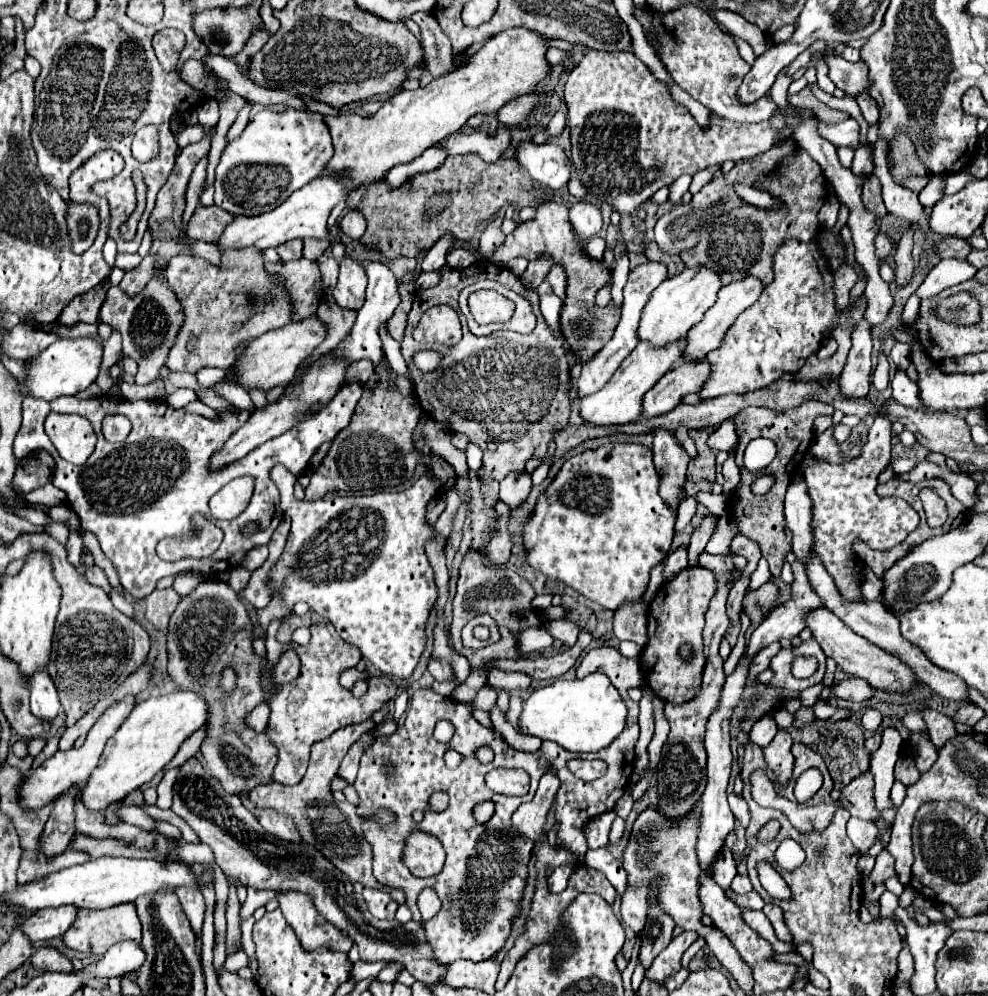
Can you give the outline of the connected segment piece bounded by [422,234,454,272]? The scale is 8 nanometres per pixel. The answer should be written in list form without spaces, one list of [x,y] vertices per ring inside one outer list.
[[[444,234],[436,240],[436,244],[430,248],[430,252],[426,254],[424,262],[422,262],[422,270],[438,270],[440,266],[446,264],[446,254],[450,252],[450,248],[454,246],[454,238],[450,234]]]

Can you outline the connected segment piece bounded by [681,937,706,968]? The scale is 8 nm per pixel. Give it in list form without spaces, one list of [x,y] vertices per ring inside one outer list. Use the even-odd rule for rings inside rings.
[[[699,937],[683,954],[682,956],[682,966],[688,968],[689,963],[692,957],[706,945],[706,942],[703,938]]]

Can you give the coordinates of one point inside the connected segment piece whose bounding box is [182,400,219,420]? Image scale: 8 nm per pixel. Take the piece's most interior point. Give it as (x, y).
(197, 406)

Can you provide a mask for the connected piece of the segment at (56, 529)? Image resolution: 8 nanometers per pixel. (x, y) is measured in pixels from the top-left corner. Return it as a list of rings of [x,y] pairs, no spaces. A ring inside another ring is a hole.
[[[49,513],[45,514],[49,519],[49,524],[45,527],[45,532],[57,539],[57,541],[59,541],[62,545],[65,545],[69,536],[68,529],[64,525],[57,524],[55,521],[53,521],[50,518]]]

